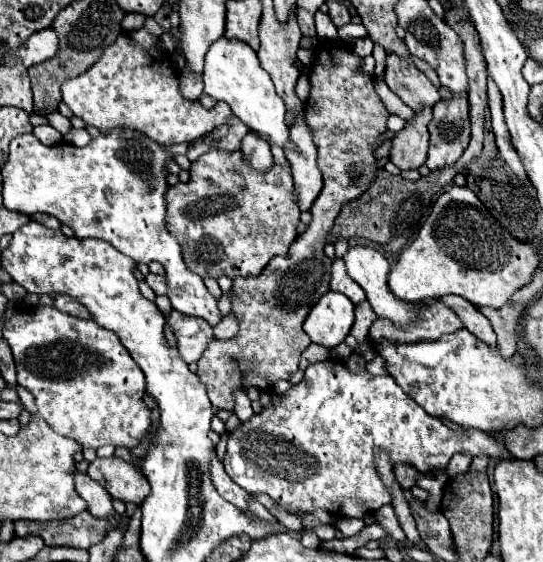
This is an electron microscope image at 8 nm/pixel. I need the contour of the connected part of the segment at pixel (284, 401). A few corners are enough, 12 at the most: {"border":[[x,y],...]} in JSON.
{"border":[[327,359],[229,431],[251,495],[333,515],[391,503],[373,447],[419,471],[493,435],[391,375]]}

